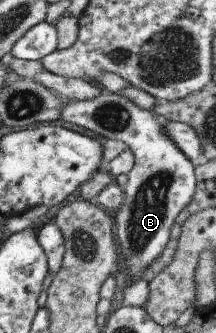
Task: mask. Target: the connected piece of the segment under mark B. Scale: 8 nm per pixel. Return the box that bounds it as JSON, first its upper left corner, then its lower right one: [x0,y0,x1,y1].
[59,90,197,281]

